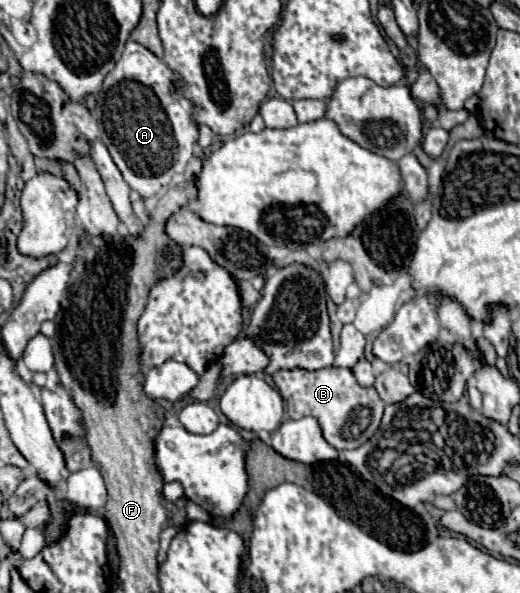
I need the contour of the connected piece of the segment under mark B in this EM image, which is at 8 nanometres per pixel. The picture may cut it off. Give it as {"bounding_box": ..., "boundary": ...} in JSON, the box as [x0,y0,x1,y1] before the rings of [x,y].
{"bounding_box":[272,369,384,451],"boundary":[[[280,369],[278,373],[272,373],[272,379],[282,399],[286,401],[286,411],[290,419],[300,419],[306,415],[316,417],[324,439],[338,451],[364,445],[380,425],[384,401],[378,397],[374,387],[362,387],[350,369]]]}

